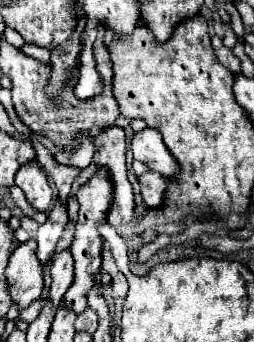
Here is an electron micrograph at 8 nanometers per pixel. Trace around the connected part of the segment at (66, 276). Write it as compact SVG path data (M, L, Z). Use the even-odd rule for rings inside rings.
M62 250L54 254L52 260L52 268L50 268L50 276L52 276L52 284L50 284L50 300L54 306L58 306L62 302L62 296L66 294L66 290L72 284L74 278L74 270L72 270L72 254L70 250Z

